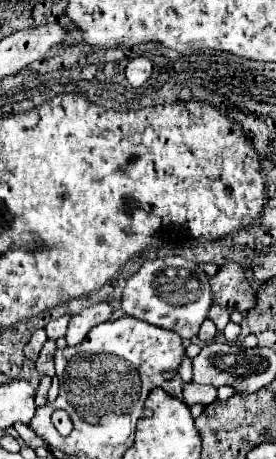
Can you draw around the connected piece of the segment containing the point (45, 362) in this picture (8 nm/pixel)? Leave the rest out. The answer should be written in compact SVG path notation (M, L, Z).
M46 340L46 344L42 346L42 352L36 360L36 370L50 378L54 378L54 352L56 352L56 342Z

